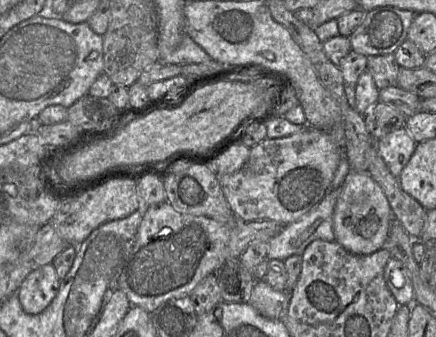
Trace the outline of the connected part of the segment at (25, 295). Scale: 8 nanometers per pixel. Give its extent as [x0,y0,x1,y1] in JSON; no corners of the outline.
[17,263,60,315]

